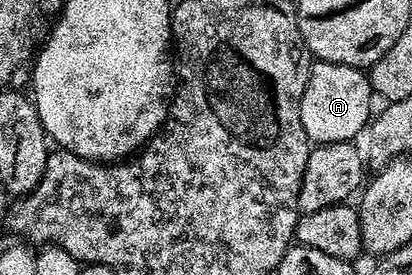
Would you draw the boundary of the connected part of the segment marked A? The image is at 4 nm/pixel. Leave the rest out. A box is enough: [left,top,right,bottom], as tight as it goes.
[301,60,370,145]

